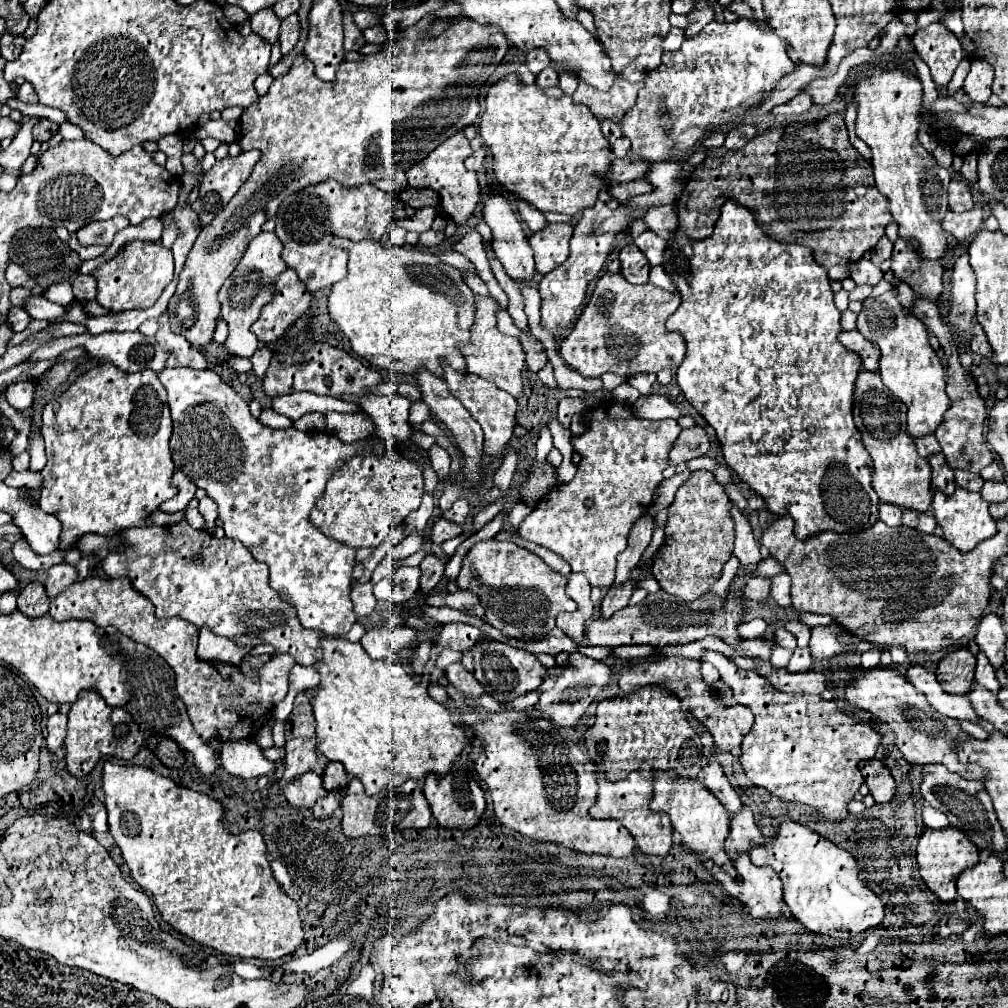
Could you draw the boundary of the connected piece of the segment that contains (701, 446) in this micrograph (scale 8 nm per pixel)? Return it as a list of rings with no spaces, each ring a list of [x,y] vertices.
[[[696,425],[692,429],[684,429],[678,439],[674,441],[674,447],[670,451],[670,463],[678,465],[678,463],[686,463],[694,457],[706,455],[706,451],[710,449],[710,439],[704,431],[704,427]]]

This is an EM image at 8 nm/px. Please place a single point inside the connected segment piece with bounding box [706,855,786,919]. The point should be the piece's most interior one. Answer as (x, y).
(758, 887)

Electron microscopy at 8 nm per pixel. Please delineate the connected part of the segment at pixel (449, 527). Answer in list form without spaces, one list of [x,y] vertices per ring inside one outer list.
[[[438,517],[436,523],[434,523],[434,529],[432,529],[430,539],[440,545],[440,543],[444,543],[446,539],[452,539],[452,537],[456,537],[456,535],[460,535],[460,533],[462,533],[462,529],[460,529],[458,523],[452,523],[452,521],[444,519],[444,517]]]

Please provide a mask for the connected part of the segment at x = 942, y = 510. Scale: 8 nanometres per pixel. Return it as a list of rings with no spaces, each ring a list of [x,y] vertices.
[[[956,487],[954,495],[944,495],[942,491],[936,491],[936,489],[932,489],[932,493],[934,493],[934,499],[932,499],[930,509],[932,509],[938,525],[944,531],[944,539],[950,541],[956,549],[970,551],[980,541],[984,541],[996,533],[996,521],[988,513],[988,503],[984,503],[980,493],[964,491],[962,487]]]

